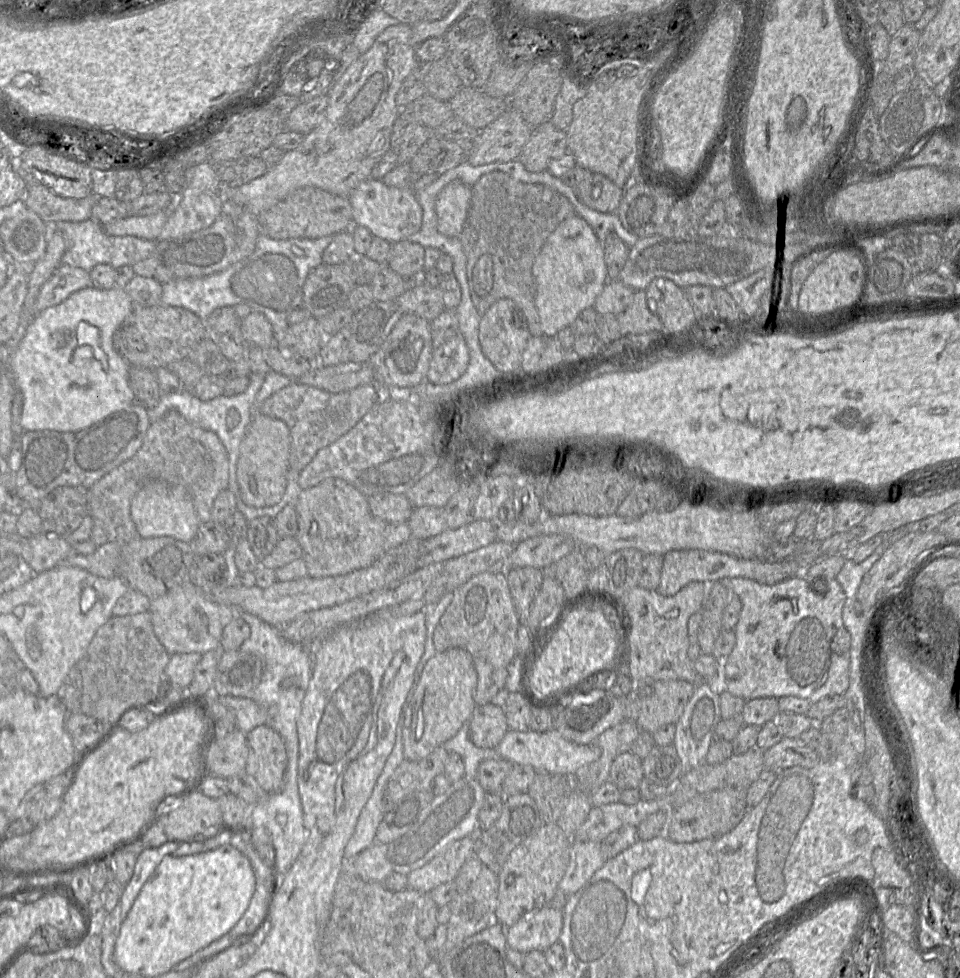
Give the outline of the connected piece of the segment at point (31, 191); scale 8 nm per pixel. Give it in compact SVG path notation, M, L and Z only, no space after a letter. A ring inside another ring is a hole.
M24 174L24 180L26 187L23 205L49 225L59 221L80 222L91 219L93 206L102 198L93 192L80 199L61 197L32 175Z

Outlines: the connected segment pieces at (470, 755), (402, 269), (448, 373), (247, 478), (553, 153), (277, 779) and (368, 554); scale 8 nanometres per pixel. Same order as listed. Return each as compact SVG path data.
M465 722L458 733L442 745L449 753L456 753L464 761L467 779L477 779L478 767L486 759L501 758L497 749L477 747L469 736L469 723Z
M403 240L392 245L386 265L396 274L407 278L424 270L425 248L418 243Z
M457 333L433 350L426 380L436 385L452 383L464 374L468 363L467 345L464 337Z
M262 413L253 415L241 441L236 465L236 479L246 505L264 508L281 501L288 483L289 455L290 432L287 424Z
M550 121L531 128L530 138L518 159L528 171L543 172L551 160L567 152L566 132L556 128Z
M267 725L254 728L246 738L249 748L246 773L254 777L268 794L279 792L288 765L283 738Z
M327 478L313 487L301 490L295 508L298 521L295 539L302 548L302 559L311 578L340 576L368 568L386 550L385 530L388 524L371 514L365 495L340 478Z

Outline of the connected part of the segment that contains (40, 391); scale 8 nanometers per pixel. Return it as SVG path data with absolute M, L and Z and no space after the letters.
M95 288L73 292L61 303L36 314L16 350L8 369L15 388L23 395L21 426L24 431L79 431L134 403L129 384L129 363L113 347L113 334L135 304L123 288Z

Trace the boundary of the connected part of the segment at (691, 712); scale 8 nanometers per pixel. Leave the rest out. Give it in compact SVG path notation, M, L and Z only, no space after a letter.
M707 682L697 684L682 716L676 722L673 745L681 761L682 774L697 768L705 762L708 750L714 741L715 728L722 719L719 696L723 690L721 686L710 685Z

